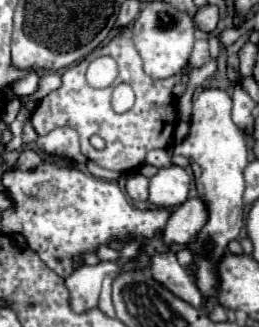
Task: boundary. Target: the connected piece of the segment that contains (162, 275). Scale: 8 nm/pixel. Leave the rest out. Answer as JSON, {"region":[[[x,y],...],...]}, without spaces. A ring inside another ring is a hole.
{"region":[[[167,251],[167,253],[157,253],[153,257],[153,267],[151,267],[153,277],[165,285],[173,295],[177,295],[179,299],[191,303],[195,309],[203,307],[203,297],[199,299],[199,289],[195,285],[195,281],[191,279],[191,275],[187,273],[185,267],[179,265],[175,253]]]}

